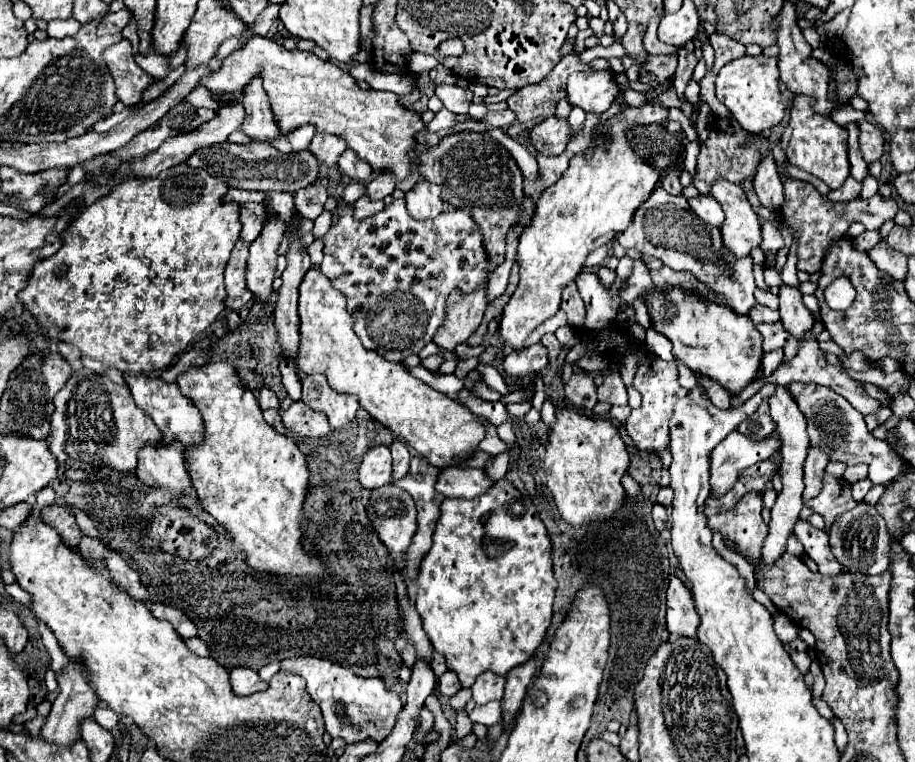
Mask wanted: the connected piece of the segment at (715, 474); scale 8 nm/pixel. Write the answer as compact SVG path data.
M739 431L729 433L721 445L713 449L710 457L710 495L720 498L726 494L737 481L737 473L755 465L757 461L769 459L781 447L779 435L765 441L749 441Z

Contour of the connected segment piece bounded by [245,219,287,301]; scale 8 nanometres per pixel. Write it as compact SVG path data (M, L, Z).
M267 219L261 235L249 247L249 261L247 261L247 285L249 291L259 299L269 299L273 293L273 279L275 279L275 261L277 261L277 247L283 239L287 223L279 219Z

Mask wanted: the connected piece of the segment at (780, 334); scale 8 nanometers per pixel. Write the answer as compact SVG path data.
M777 321L777 323L765 323L765 325L759 325L757 329L763 335L763 349L765 351L781 349L791 339L789 331L781 325L781 321Z

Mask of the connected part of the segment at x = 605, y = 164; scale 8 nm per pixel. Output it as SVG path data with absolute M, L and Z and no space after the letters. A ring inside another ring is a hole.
M643 105L639 109L629 107L623 113L609 119L603 131L611 133L611 149L605 153L601 137L593 143L599 147L591 161L583 159L583 153L569 161L569 169L563 177L543 191L537 201L537 215L531 225L521 233L517 247L519 285L505 305L499 333L507 345L515 351L525 349L525 341L535 327L547 317L553 317L561 305L561 293L569 281L573 281L591 251L609 243L613 235L621 233L633 219L635 209L651 195L661 173L643 163L625 139L625 129L635 125L665 123L667 109L659 105Z

